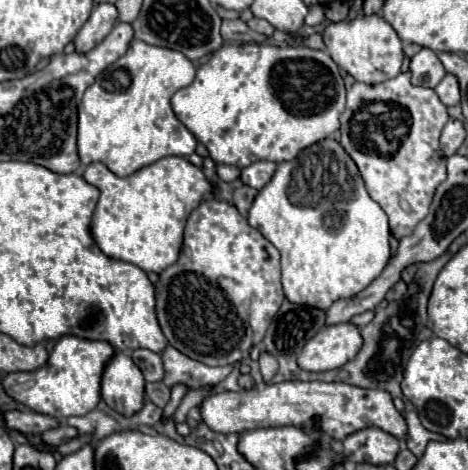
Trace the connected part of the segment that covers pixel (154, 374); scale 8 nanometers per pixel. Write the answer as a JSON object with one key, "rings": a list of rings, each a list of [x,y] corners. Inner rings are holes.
{"rings":[[[137,349],[131,353],[135,365],[141,369],[145,381],[161,381],[163,379],[163,361],[161,355],[145,349]]]}

